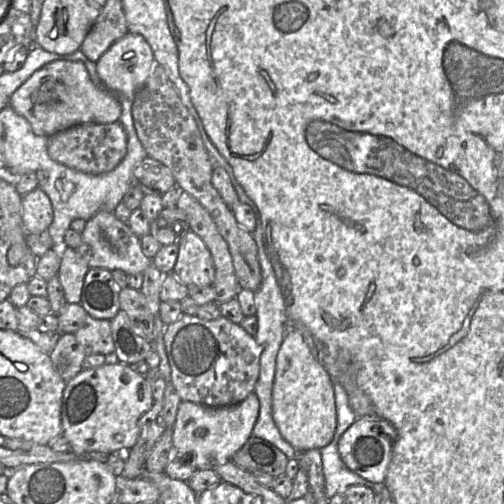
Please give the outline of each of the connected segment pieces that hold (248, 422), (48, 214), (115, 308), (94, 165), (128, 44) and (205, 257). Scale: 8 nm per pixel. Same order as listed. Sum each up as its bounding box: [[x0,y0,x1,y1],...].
[[172,391,259,470],[22,187,54,234],[80,267,120,320],[48,122,127,174],[96,32,154,102],[172,230,215,286]]

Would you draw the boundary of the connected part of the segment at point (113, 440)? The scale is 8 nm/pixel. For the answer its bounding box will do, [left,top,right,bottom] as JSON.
[62,359,152,461]

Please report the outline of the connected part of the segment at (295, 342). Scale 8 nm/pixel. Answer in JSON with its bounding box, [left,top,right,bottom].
[272,329,336,453]

